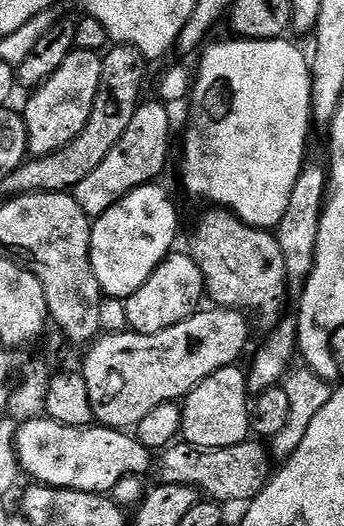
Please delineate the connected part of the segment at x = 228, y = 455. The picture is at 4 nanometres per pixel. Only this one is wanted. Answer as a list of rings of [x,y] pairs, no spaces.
[[[253,438],[226,448],[196,448],[184,442],[174,442],[164,449],[160,456],[160,483],[191,486],[197,489],[202,497],[214,502],[224,502],[226,505],[255,499],[271,479],[270,449]]]

